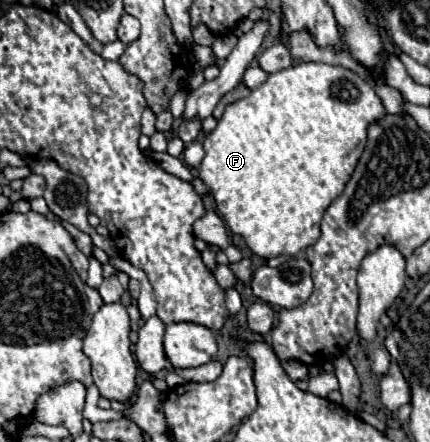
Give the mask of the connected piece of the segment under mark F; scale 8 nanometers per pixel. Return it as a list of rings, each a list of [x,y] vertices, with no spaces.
[[[302,62],[298,66],[290,66],[286,70],[274,72],[268,76],[268,80],[254,88],[246,98],[236,100],[232,104],[226,106],[222,118],[218,120],[218,126],[206,134],[202,138],[204,144],[204,160],[200,162],[198,168],[198,176],[204,180],[204,184],[210,188],[210,194],[216,200],[216,214],[220,218],[224,218],[224,224],[232,230],[232,234],[238,234],[244,238],[244,242],[248,244],[248,248],[260,256],[260,258],[276,258],[276,256],[296,256],[298,252],[306,250],[310,244],[314,244],[320,236],[320,220],[324,210],[330,206],[330,202],[334,198],[338,198],[342,194],[342,188],[346,186],[346,180],[350,180],[362,152],[366,146],[366,130],[368,124],[372,124],[374,120],[382,118],[386,114],[382,100],[378,98],[378,94],[374,92],[374,88],[370,84],[366,84],[358,74],[342,68],[342,66],[332,66],[332,64],[320,64],[320,62]]]

